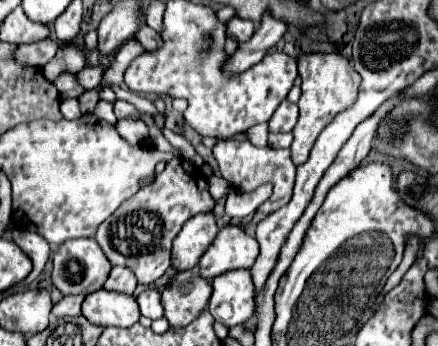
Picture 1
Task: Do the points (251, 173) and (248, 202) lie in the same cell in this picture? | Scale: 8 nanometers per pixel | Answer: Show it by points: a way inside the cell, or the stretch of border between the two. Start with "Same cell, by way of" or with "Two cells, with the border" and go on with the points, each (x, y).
Two cells, with the border (232, 189), (251, 193), (263, 184), (269, 183), (272, 185), (271, 197), (264, 204), (261, 204), (258, 211)

